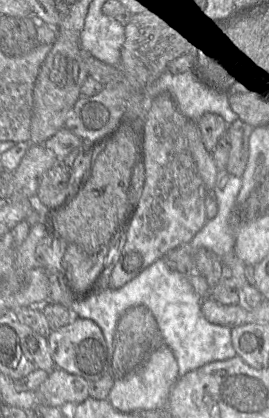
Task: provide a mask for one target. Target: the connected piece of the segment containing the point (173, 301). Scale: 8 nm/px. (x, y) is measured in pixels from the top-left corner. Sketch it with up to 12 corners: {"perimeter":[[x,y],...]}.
{"perimeter":[[158,259],[68,309],[100,327],[112,360],[120,316],[147,307],[182,377],[237,356],[185,276]]}

